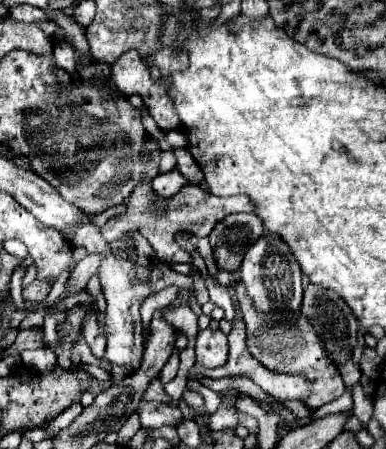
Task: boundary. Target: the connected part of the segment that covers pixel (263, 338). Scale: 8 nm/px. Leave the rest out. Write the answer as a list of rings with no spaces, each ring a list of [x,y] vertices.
[[[236,285],[236,297],[246,323],[248,351],[270,371],[302,375],[312,381],[312,395],[306,401],[308,407],[318,409],[344,393],[344,383],[338,369],[334,369],[334,365],[326,361],[326,353],[322,353],[322,341],[318,341],[318,335],[314,333],[314,329],[310,329],[310,323],[306,321],[306,317],[302,317],[302,313],[296,313],[292,317],[266,317],[266,313],[258,313],[254,309],[250,297],[242,293],[242,285]]]

